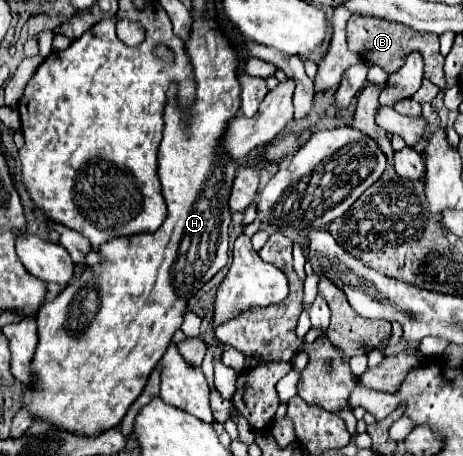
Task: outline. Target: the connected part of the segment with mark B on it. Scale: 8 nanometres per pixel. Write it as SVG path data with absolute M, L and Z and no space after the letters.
M351 16L347 20L347 44L349 50L357 52L363 60L381 66L387 74L397 72L403 62L405 56L409 52L421 52L423 60L425 60L425 78L431 80L433 84L423 84L417 92L415 92L415 100L429 102L433 100L433 96L437 96L439 88L445 90L445 78L443 78L443 56L439 52L439 36L435 34L423 34L423 32L415 32L409 26L399 26L399 22L387 22L387 20L377 20L377 18L363 18L363 16Z

